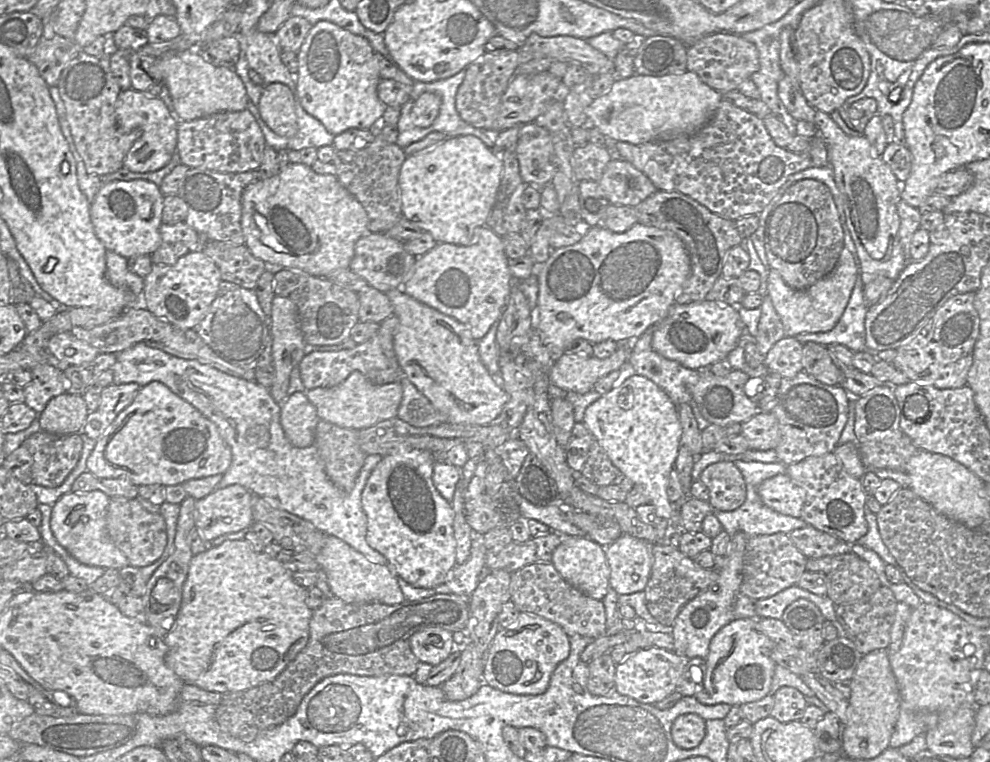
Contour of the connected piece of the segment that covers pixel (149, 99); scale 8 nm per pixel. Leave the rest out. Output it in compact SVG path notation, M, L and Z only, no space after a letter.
M133 89L122 90L116 101L115 113L118 129L122 134L127 135L136 127L142 130L141 136L128 151L122 168L131 172L146 173L157 171L169 163L177 151L179 121L159 96L148 96Z

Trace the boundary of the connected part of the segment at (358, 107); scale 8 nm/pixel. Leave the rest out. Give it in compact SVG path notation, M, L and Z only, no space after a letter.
M319 21L312 25L297 57L296 89L300 103L331 134L336 136L349 129L374 130L380 125L387 106L377 94L377 53L365 38L332 22Z

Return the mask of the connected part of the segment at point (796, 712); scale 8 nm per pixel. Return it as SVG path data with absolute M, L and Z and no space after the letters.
M783 686L776 691L770 716L788 723L799 721L808 706L807 698L796 688Z

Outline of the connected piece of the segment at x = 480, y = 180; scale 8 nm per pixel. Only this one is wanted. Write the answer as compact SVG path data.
M474 135L449 137L433 147L408 156L404 161L399 174L402 215L424 232L430 233L437 243L470 246L475 229L485 226L496 202L503 170L499 151L489 149L481 139Z

